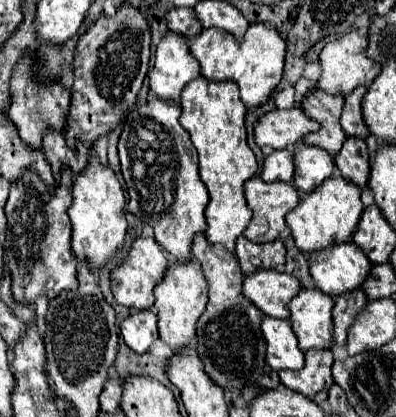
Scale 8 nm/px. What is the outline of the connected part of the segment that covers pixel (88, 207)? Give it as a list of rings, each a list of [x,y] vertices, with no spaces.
[[[89,153],[87,167],[73,179],[73,203],[69,207],[73,223],[73,251],[83,261],[91,261],[91,269],[103,267],[123,247],[127,221],[125,221],[125,195],[121,183],[109,165],[101,165],[99,157]]]

